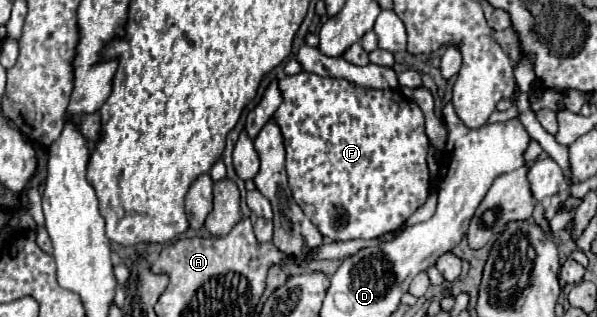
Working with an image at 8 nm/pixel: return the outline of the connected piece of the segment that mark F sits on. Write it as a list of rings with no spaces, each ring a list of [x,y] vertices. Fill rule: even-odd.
[[[300,72],[280,78],[282,104],[274,120],[278,122],[286,146],[288,184],[296,204],[320,230],[324,238],[370,240],[396,230],[412,216],[430,194],[426,154],[430,142],[424,132],[424,114],[400,90],[366,90],[346,80]]]

